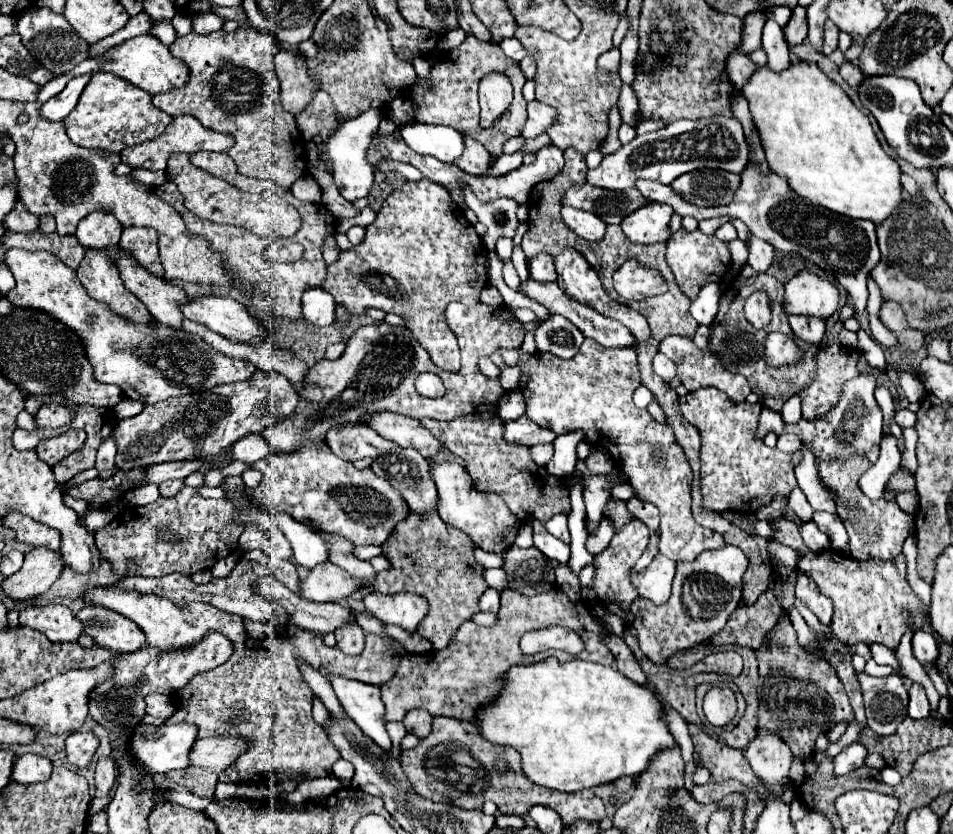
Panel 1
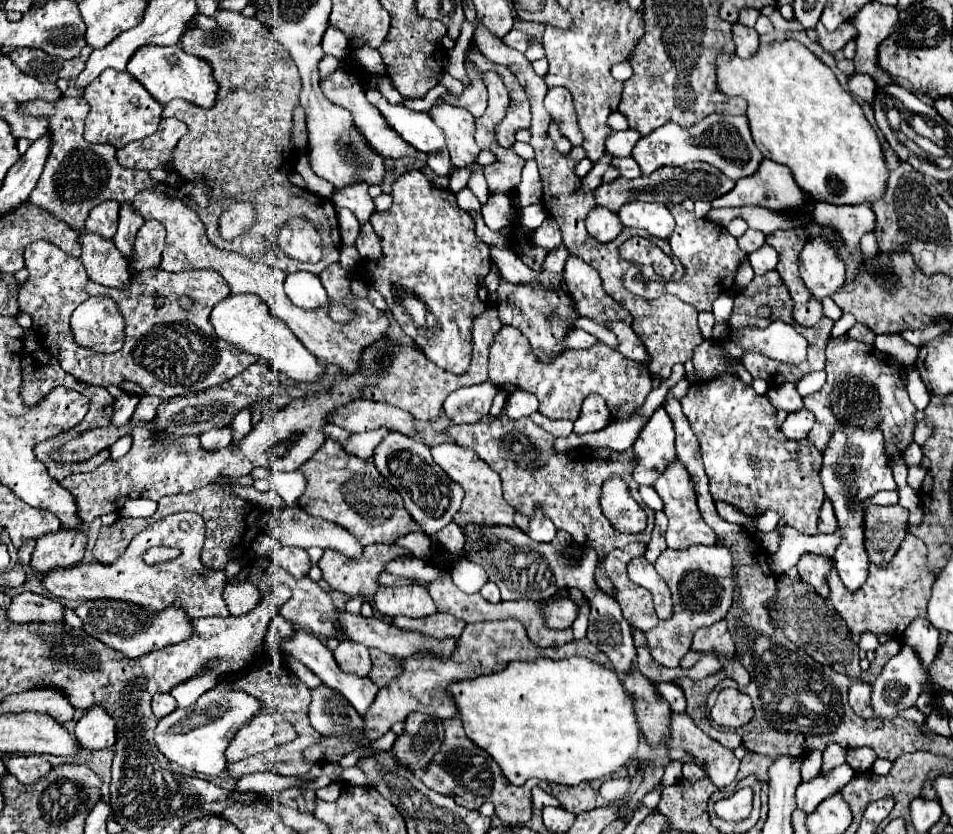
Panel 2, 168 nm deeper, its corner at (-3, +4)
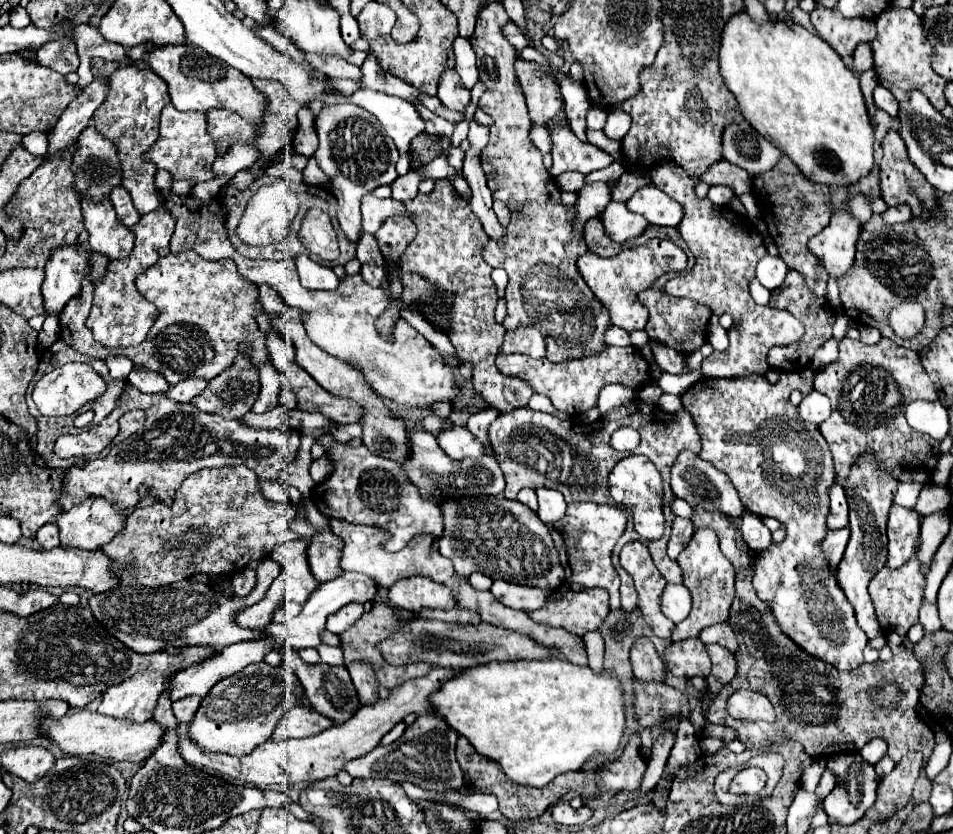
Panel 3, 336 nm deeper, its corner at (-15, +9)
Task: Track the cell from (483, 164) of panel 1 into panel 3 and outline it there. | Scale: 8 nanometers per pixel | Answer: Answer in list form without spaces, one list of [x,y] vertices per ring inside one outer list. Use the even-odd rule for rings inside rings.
[[[454,69],[446,71],[446,75],[440,77],[438,99],[442,101],[442,105],[446,105],[448,109],[458,111],[458,113],[464,113],[466,107],[470,105],[470,91],[466,87],[462,87],[460,77],[456,75]]]

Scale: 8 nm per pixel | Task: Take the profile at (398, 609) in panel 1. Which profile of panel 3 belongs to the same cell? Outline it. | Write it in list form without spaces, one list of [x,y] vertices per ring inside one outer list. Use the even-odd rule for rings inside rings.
[[[408,577],[396,581],[388,589],[388,601],[396,609],[418,611],[420,607],[432,609],[452,609],[454,597],[446,585],[434,583],[428,577]]]

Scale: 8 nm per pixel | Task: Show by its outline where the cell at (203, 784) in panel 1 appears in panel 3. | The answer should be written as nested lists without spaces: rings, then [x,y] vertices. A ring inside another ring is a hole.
[[[292,707],[284,713],[280,719],[278,727],[274,729],[270,741],[284,741],[284,739],[300,739],[300,737],[310,737],[334,723],[328,723],[328,719],[316,715],[316,711],[306,711],[302,707]]]

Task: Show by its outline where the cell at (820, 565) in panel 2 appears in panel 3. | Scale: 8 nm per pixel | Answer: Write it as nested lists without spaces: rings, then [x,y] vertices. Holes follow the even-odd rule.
[[[846,527],[840,531],[832,531],[832,535],[826,535],[826,539],[820,543],[820,549],[822,549],[832,573],[836,573],[836,567],[840,565],[840,559],[844,557],[848,537],[850,537],[850,531]]]

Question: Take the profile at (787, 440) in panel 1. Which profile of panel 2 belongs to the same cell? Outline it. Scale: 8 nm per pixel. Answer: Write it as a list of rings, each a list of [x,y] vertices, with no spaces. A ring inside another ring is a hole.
[[[802,408],[802,410],[788,414],[788,418],[782,424],[782,432],[790,440],[802,440],[812,430],[812,424],[814,424],[812,412],[806,412],[806,408]]]

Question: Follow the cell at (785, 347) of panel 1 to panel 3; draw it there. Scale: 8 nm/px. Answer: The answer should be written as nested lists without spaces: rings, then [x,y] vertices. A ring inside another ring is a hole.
[[[668,161],[668,163],[660,163],[656,165],[652,171],[652,183],[656,183],[658,189],[662,189],[666,195],[670,195],[672,199],[676,199],[682,209],[684,209],[684,219],[682,223],[678,225],[678,231],[682,235],[682,239],[688,243],[694,259],[696,259],[696,265],[690,273],[686,275],[678,275],[672,279],[672,295],[678,295],[678,297],[690,297],[702,305],[708,305],[712,309],[714,315],[724,315],[724,313],[730,313],[734,317],[734,325],[728,329],[728,337],[730,337],[730,345],[726,351],[712,351],[712,355],[708,359],[702,361],[702,373],[704,377],[740,377],[740,375],[750,375],[750,373],[756,373],[756,375],[764,375],[768,371],[768,363],[766,363],[766,355],[772,347],[780,345],[780,347],[788,347],[796,341],[802,339],[804,335],[804,325],[790,313],[790,311],[782,311],[782,309],[772,309],[772,307],[760,307],[754,303],[754,299],[750,297],[748,293],[748,281],[754,279],[754,273],[756,273],[756,265],[758,261],[766,255],[766,247],[764,247],[764,241],[762,237],[758,235],[756,227],[744,217],[744,215],[738,215],[736,211],[732,211],[728,205],[714,205],[712,201],[708,199],[698,199],[694,195],[694,179],[690,179],[684,169],[680,165],[676,165],[674,161]]]

